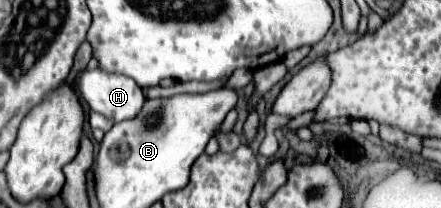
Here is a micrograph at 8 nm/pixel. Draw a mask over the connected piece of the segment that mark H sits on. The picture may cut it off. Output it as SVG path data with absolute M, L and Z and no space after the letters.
M100 67L82 73L80 95L92 111L102 113L116 123L134 119L144 105L144 93L134 79L108 73Z

